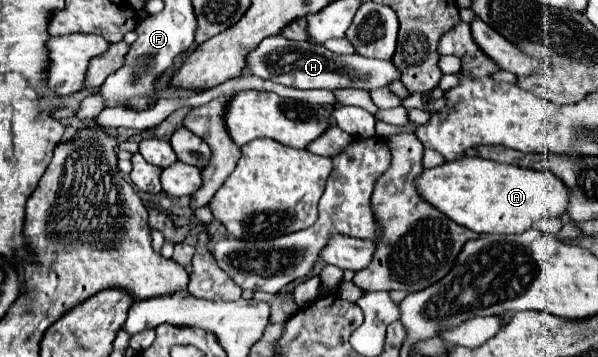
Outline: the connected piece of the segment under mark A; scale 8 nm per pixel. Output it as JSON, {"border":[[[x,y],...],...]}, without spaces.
{"border":[[[468,158],[426,168],[418,178],[420,194],[456,224],[478,234],[522,234],[542,218],[566,214],[568,188],[548,170],[528,170],[484,158]]]}

